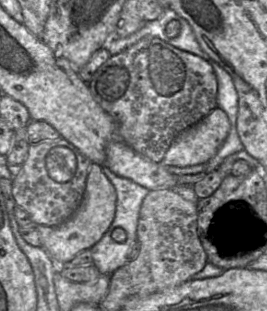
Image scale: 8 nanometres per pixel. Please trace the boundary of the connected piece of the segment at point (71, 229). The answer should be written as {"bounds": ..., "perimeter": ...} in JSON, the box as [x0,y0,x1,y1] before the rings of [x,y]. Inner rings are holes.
{"bounds":[37,163,116,265],"perimeter":[[[92,163],[86,180],[82,202],[77,211],[59,226],[37,225],[41,247],[58,265],[66,265],[76,255],[96,245],[111,226],[116,214],[115,187],[102,171],[102,166]]]}

